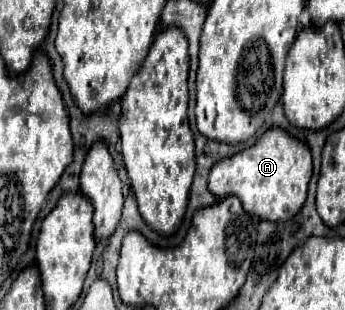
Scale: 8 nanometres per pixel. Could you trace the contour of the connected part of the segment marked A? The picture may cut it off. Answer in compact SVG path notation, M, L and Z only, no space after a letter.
M269 128L257 140L257 144L249 146L247 150L235 154L231 158L219 160L211 168L209 192L215 198L227 198L229 194L239 196L243 206L245 206L245 212L257 216L259 220L271 220L271 222L275 222L275 220L291 220L301 210L301 206L305 204L311 172L313 172L313 166L311 166L311 152L309 152L309 148L305 144L301 144L299 140L295 140L293 136L289 136L283 128Z

